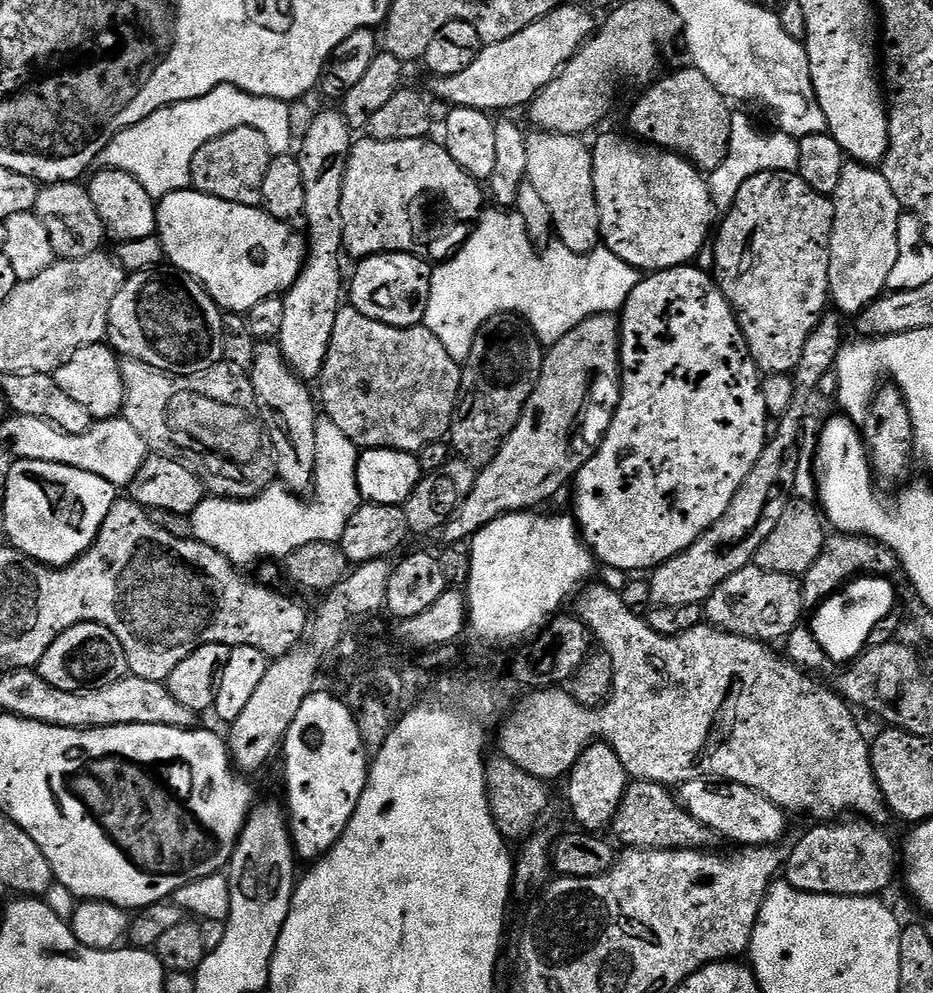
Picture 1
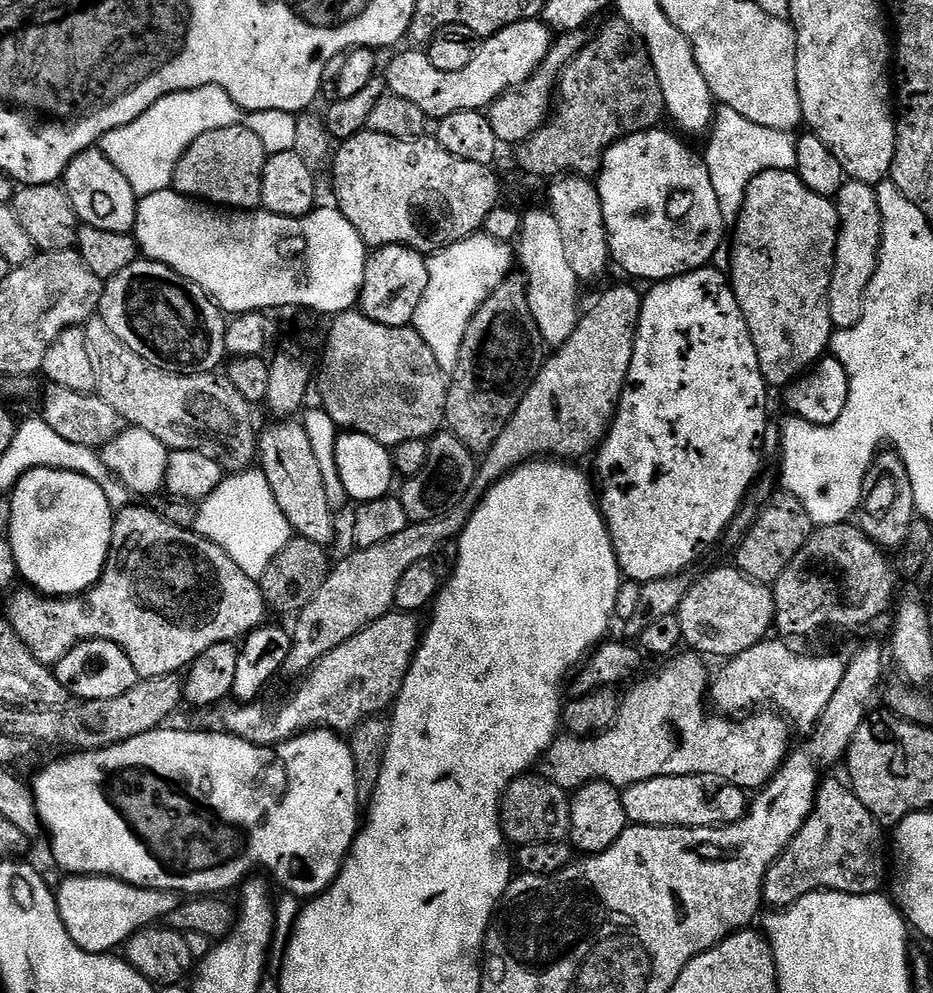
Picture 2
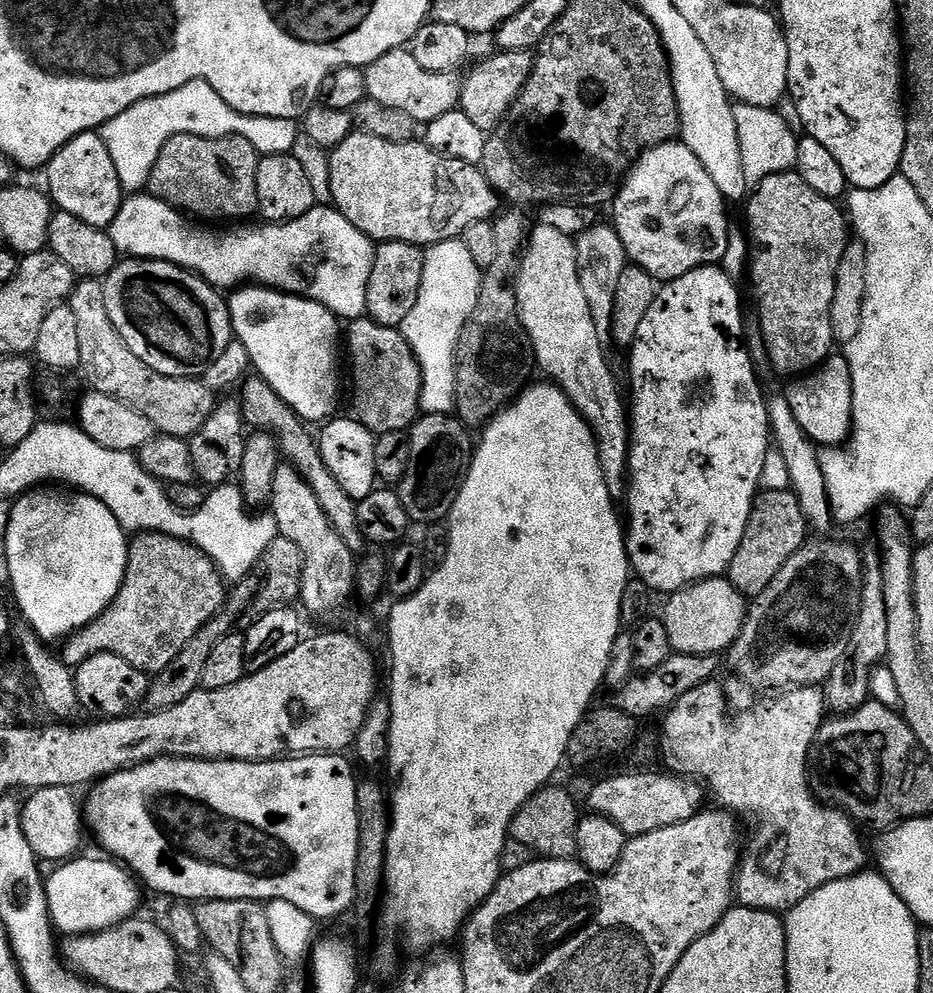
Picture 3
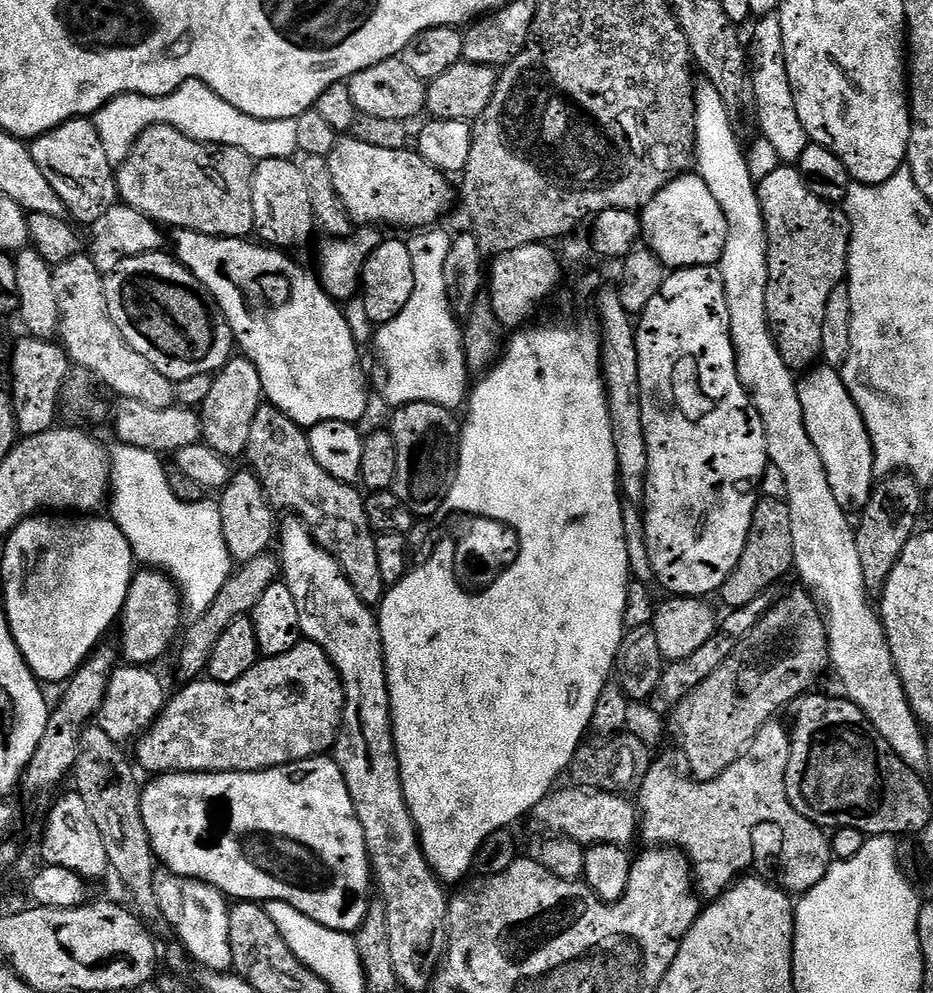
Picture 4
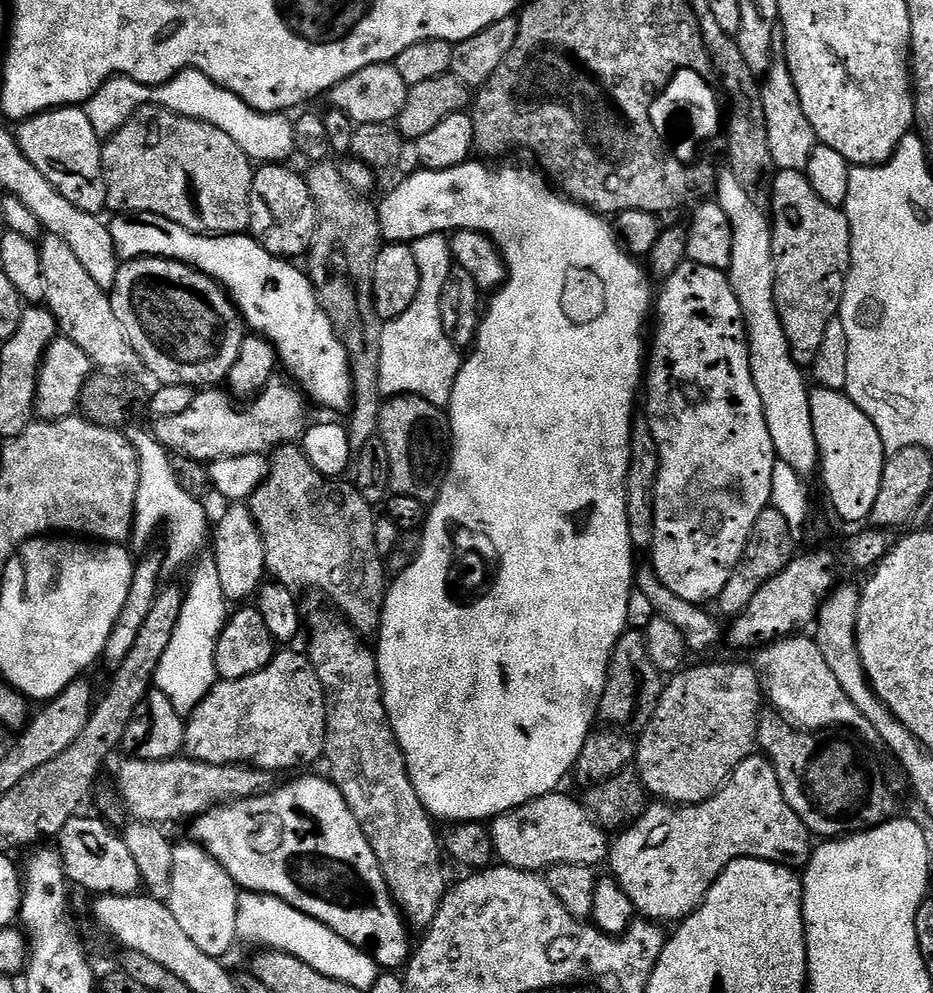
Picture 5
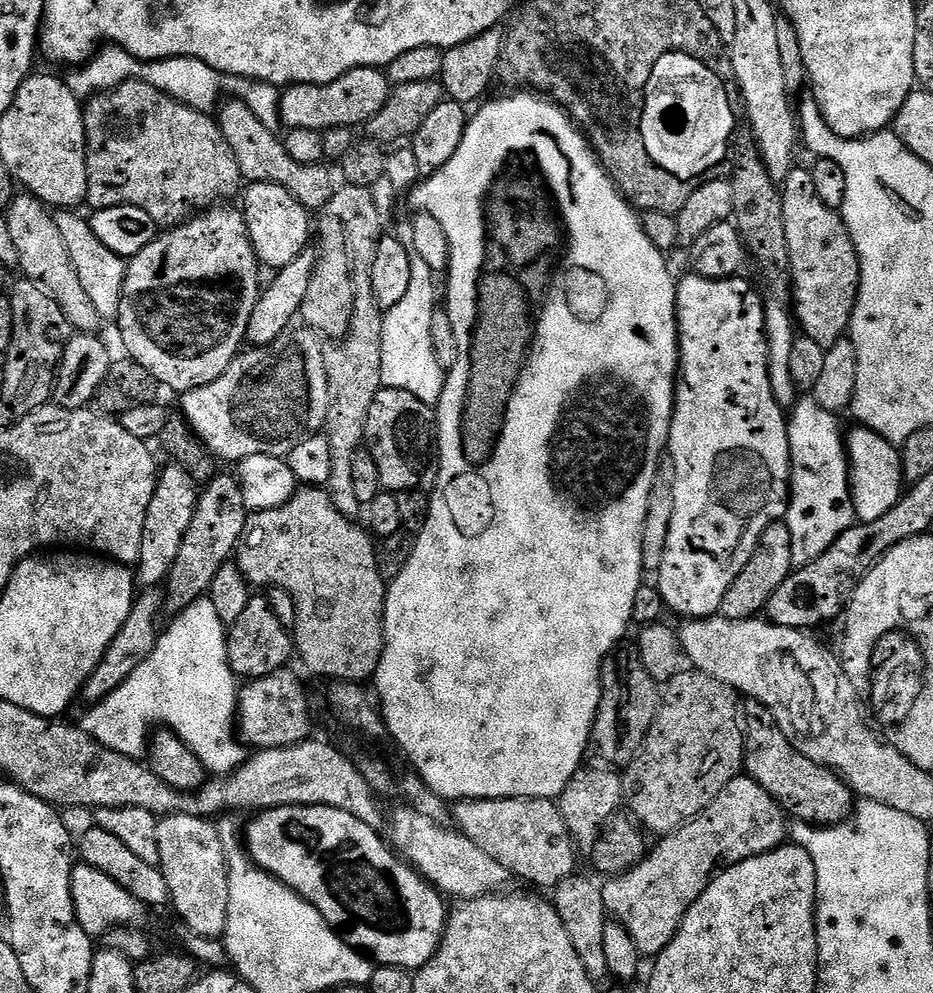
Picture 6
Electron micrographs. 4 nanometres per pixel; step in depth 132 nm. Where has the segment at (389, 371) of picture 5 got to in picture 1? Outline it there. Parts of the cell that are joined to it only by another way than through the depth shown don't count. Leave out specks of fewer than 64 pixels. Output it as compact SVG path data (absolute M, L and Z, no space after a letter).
M515 210L485 211L454 255L433 267L430 302L426 302L423 327L430 329L434 338L446 346L446 354L450 354L450 358L461 362L470 354L470 346L474 346L476 331L499 312L513 312L515 316L521 316L532 327L540 343L551 346L570 334L574 326L586 322L586 318L619 313L634 286L638 286L642 279L640 269L622 262L618 254L603 246L578 254L572 252L570 246L552 242L544 250L541 256L536 253L539 251L526 230L526 222L522 222Z

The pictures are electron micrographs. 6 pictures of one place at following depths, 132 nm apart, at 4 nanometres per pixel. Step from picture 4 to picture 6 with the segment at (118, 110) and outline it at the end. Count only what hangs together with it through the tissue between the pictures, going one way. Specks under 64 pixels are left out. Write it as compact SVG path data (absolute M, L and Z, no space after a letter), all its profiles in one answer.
M104 46L88 63L69 72L72 73L66 76L66 83L72 93L81 98L91 98L101 90L111 90L131 80L141 80L146 82L146 86L154 86L156 90L170 94L174 99L199 112L211 113L221 103L223 96L241 100L246 102L246 106L250 106L250 110L254 110L254 118L259 118L266 127L273 130L281 127L281 89L277 85L264 84L261 80L247 80L245 76L226 76L206 66L206 62L198 58L171 56L165 60L139 60L126 50Z

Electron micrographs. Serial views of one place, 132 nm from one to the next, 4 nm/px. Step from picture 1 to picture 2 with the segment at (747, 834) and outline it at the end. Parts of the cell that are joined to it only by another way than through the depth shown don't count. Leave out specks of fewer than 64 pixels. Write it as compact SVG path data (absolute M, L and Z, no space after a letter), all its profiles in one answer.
M714 774L650 778L646 782L631 784L623 789L622 795L629 821L632 824L645 824L655 828L721 828L723 824L733 824L741 820L748 813L750 803L745 789L734 786L734 782L726 782L726 778L718 778Z

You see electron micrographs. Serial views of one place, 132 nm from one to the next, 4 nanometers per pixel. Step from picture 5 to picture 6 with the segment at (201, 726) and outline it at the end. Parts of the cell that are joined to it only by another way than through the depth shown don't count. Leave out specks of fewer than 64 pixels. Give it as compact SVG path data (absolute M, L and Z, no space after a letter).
M281 670L266 678L249 680L238 692L238 736L253 749L285 748L301 744L312 732L312 708L304 684L292 673Z

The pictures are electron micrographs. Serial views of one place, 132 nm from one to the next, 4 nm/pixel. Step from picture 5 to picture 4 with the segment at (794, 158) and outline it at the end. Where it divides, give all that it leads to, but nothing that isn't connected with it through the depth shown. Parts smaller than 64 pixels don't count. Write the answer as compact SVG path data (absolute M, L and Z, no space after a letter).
M772 13L755 21L752 44L750 40L750 62L753 66L754 96L756 104L756 124L774 150L781 163L797 163L803 150L810 142L805 126L798 117L794 104L793 88L790 86L786 71L785 47L782 44L782 28L779 13Z

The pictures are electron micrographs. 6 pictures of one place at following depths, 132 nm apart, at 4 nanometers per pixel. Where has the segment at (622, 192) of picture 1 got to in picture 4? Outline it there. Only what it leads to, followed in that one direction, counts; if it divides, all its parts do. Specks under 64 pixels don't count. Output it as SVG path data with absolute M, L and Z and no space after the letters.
M681 174L669 180L638 212L643 243L668 270L719 265L726 250L726 214L722 214L722 206L710 194L710 186L702 182L699 174L691 175Z

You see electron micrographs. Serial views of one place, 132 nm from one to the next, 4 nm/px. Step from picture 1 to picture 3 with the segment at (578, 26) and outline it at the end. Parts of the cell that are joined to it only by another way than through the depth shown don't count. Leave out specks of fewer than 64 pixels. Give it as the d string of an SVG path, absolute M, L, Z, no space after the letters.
M395 48L382 58L364 69L366 78L367 99L382 102L382 106L391 106L393 110L402 110L416 120L417 125L426 126L434 118L442 118L442 114L457 111L460 103L459 75L450 72L431 72L418 66L411 51Z

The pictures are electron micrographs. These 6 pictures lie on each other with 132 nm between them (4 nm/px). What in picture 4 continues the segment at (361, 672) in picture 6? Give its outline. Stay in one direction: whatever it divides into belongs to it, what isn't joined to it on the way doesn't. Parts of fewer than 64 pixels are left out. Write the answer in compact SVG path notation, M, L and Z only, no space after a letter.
M267 402L260 405L258 414L254 414L246 460L252 463L249 464L251 471L262 482L273 509L280 511L281 508L281 513L300 517L311 530L312 537L342 566L358 598L369 606L379 605L386 585L378 571L377 533L366 518L361 489L326 474L310 450L307 431Z

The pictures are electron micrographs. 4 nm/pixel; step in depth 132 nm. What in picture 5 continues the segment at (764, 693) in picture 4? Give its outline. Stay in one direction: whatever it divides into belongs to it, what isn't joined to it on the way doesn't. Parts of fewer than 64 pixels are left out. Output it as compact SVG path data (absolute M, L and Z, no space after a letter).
M751 663L748 664L700 664L697 668L685 667L683 670L675 673L665 683L664 692L660 695L658 706L650 718L650 722L639 733L640 740L636 744L636 755L634 757L634 771L640 778L640 783L644 786L644 791L649 797L655 798L660 802L667 802L673 806L683 806L685 804L701 804L703 800L708 800L715 796L732 776L733 770L742 763L748 756L753 755L757 747L756 731L762 711L762 681L760 673L756 671Z

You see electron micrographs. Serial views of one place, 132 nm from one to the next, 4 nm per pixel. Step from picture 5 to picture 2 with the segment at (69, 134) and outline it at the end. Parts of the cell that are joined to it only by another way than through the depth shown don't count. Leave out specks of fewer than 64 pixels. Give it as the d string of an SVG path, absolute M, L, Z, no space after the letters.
M99 147L87 148L70 166L62 177L62 187L64 193L70 198L70 202L76 211L77 221L81 225L98 230L110 230L114 234L123 232L131 233L135 226L136 205L138 197L122 178L122 173L100 153Z

